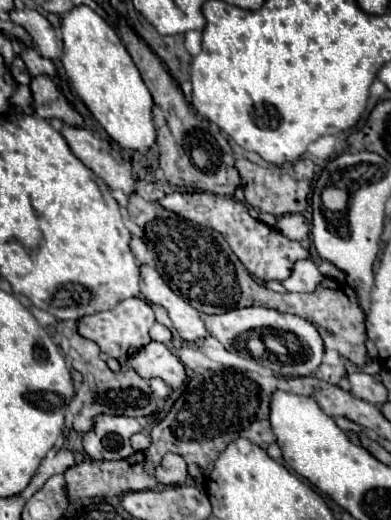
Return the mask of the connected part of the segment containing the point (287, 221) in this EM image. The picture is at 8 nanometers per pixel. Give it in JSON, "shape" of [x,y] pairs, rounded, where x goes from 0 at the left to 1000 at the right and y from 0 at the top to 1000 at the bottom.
{"shape":[[[772,412],[721,415],[721,419],[701,431],[701,438],[706,438],[711,446],[721,446],[731,458],[762,462],[762,465],[788,462],[788,454],[793,454],[793,435],[788,435],[788,427],[783,427],[783,419],[777,419]]]}

